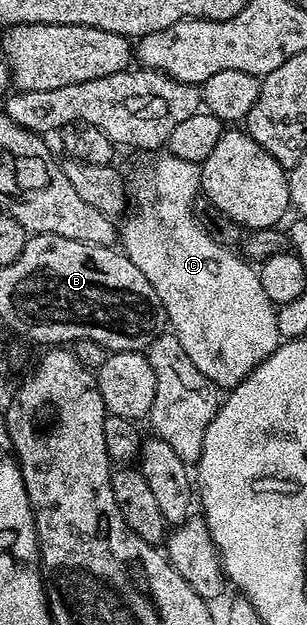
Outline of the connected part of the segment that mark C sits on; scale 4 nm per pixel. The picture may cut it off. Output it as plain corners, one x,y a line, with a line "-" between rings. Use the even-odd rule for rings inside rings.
169,153
155,155
158,156
151,163
144,164
135,173
134,183
132,179
132,203
135,207
134,212
132,207
125,216
126,224
123,227
121,224
120,247
132,265
152,281
152,289
156,289
156,297
160,297
162,308
166,310
172,333
180,345
184,345
184,353
192,357
192,365
196,365
196,369
200,369
200,373
204,373
204,377
212,380
219,389
233,389
278,347
278,313
260,286
257,270
237,250
212,241
212,237
204,233
199,216
195,214
196,203
194,207
194,198
199,198
202,185
199,164
180,161
180,157

